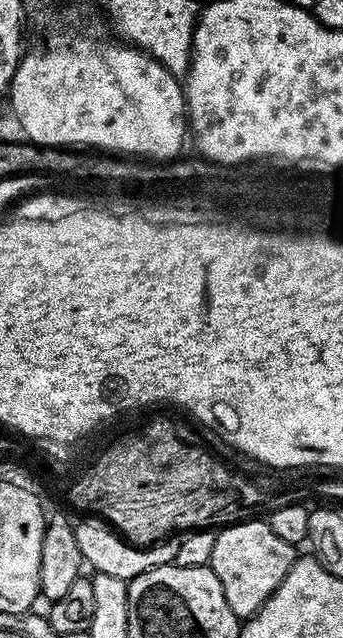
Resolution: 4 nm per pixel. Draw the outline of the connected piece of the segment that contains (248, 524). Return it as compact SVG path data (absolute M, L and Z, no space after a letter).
M253 518L221 527L216 532L210 567L218 582L222 582L222 594L226 594L230 610L234 610L236 616L247 618L255 616L270 594L278 590L296 559L298 552L293 545L282 542L263 519Z

